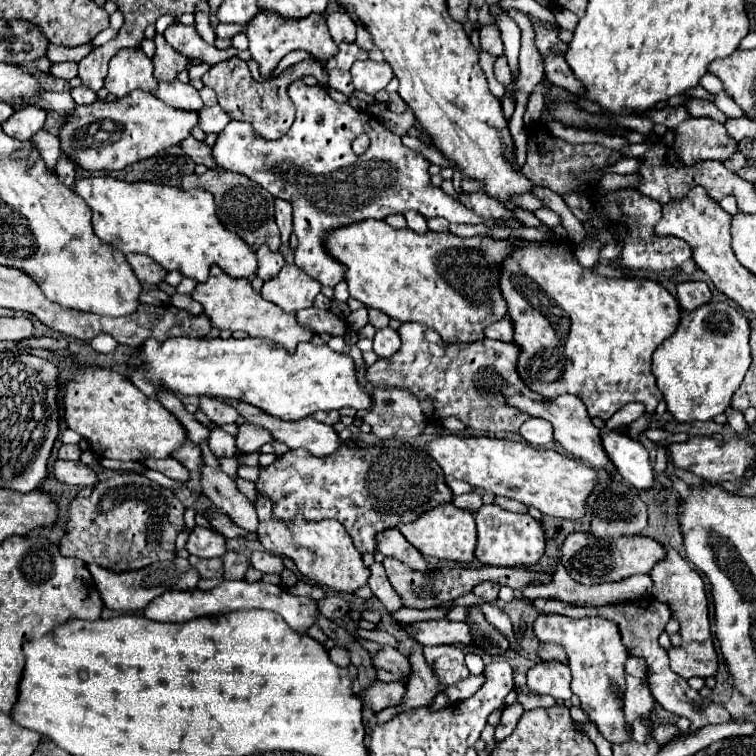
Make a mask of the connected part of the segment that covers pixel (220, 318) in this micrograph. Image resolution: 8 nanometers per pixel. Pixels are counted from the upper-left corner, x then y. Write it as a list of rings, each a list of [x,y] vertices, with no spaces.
[[[218,265],[210,269],[210,277],[206,283],[196,285],[196,289],[192,291],[192,299],[204,307],[204,313],[208,315],[212,327],[246,331],[250,337],[266,337],[274,343],[284,345],[290,353],[294,353],[300,341],[310,341],[314,337],[314,333],[306,331],[304,325],[298,325],[292,313],[284,313],[282,309],[278,309],[278,305],[262,299],[260,293],[250,287],[250,281],[230,279],[226,273],[222,273],[222,269],[218,269]]]

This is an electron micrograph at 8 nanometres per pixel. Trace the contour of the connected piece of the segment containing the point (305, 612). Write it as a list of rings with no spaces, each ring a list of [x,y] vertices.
[[[222,581],[218,587],[210,591],[200,589],[188,589],[188,591],[168,591],[160,597],[156,597],[146,609],[144,615],[154,621],[172,621],[172,623],[184,623],[196,617],[204,615],[218,615],[218,613],[230,613],[230,611],[242,611],[242,609],[266,609],[274,611],[284,617],[284,621],[298,633],[306,633],[308,627],[316,623],[318,617],[318,605],[316,601],[308,597],[296,597],[288,593],[280,585],[270,585],[264,581],[248,583],[248,581]]]

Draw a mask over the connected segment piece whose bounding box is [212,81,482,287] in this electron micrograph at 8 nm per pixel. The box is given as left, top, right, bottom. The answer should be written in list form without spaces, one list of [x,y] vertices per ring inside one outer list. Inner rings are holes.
[[[294,81],[290,85],[288,93],[290,93],[292,101],[296,103],[296,119],[282,139],[264,141],[260,135],[254,133],[254,129],[248,123],[230,121],[224,127],[224,131],[218,133],[218,139],[212,147],[212,157],[218,167],[232,171],[232,173],[240,173],[248,179],[254,179],[254,183],[262,185],[274,197],[280,197],[280,199],[286,199],[292,203],[294,233],[298,237],[296,265],[302,271],[306,271],[312,279],[316,279],[328,287],[334,287],[336,283],[340,283],[344,279],[342,265],[326,253],[324,241],[322,241],[322,235],[334,227],[350,225],[350,223],[364,221],[364,219],[386,219],[392,213],[404,213],[408,209],[418,211],[426,219],[444,217],[450,223],[482,223],[482,217],[478,217],[474,211],[466,209],[458,199],[446,195],[442,189],[436,189],[430,183],[430,175],[428,175],[430,161],[420,151],[404,147],[402,141],[394,133],[390,133],[376,117],[372,117],[364,111],[356,111],[350,105],[332,101],[328,97],[328,93],[324,91],[324,87],[320,87],[320,85],[308,87],[308,85],[304,85],[304,81]],[[360,133],[370,135],[370,139],[372,139],[370,149],[364,155],[354,155],[350,145],[352,145],[354,137]]]

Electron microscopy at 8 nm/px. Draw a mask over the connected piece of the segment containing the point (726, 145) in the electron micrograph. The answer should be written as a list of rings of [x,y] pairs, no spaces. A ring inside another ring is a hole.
[[[690,117],[672,131],[672,149],[686,165],[694,165],[706,159],[724,161],[728,155],[738,151],[738,145],[728,137],[726,127],[710,117]]]

